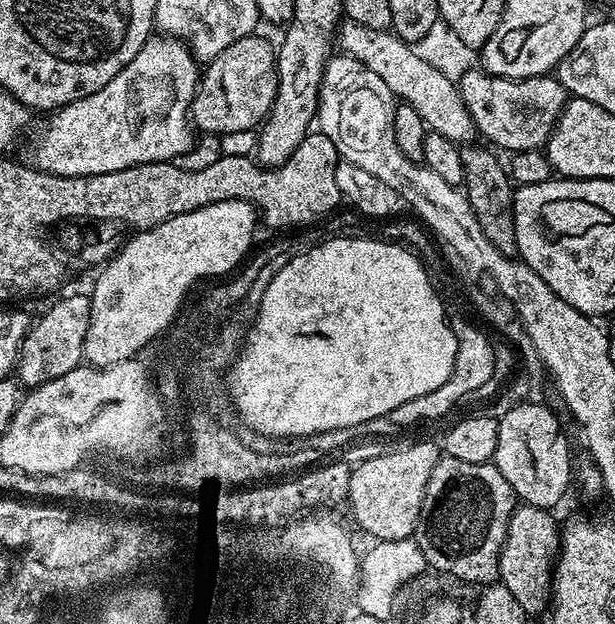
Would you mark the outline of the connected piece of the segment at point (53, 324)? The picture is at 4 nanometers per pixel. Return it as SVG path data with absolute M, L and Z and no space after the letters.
M87 294L68 295L58 300L37 323L35 320L29 326L18 360L18 379L25 388L41 387L46 381L54 381L54 377L62 377L62 373L70 373L70 369L81 366L91 304Z

